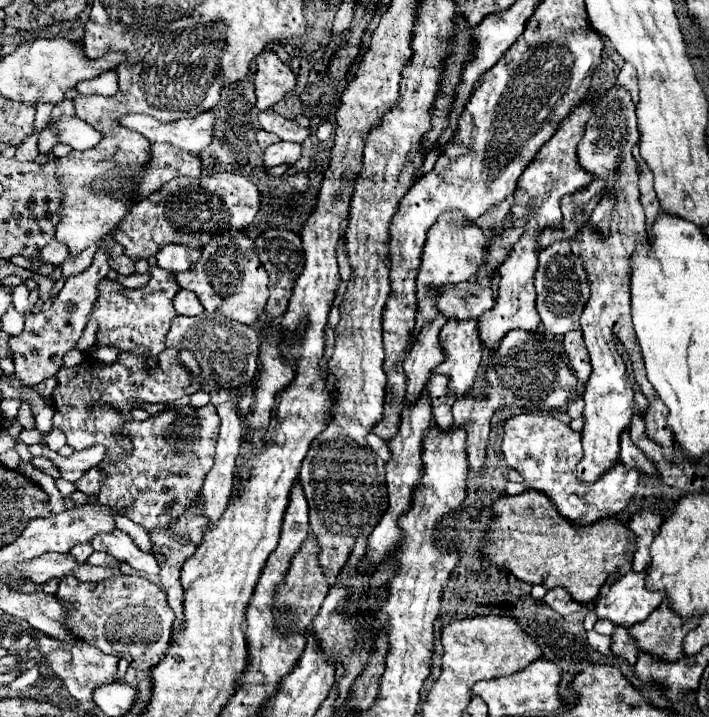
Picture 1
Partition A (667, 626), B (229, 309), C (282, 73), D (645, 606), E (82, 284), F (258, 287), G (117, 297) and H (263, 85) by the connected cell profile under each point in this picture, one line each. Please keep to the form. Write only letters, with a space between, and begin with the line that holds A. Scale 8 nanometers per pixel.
A
B F
C H
D
E
G

